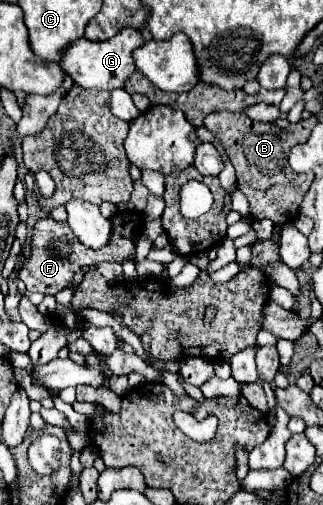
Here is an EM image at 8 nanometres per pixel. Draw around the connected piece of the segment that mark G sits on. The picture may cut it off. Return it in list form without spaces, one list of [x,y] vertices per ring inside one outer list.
[[[122,29],[108,41],[90,41],[90,39],[76,39],[68,45],[62,53],[62,67],[68,75],[84,89],[100,89],[100,91],[114,91],[124,87],[130,75],[136,71],[132,63],[132,51],[142,45],[144,39],[136,29]]]

